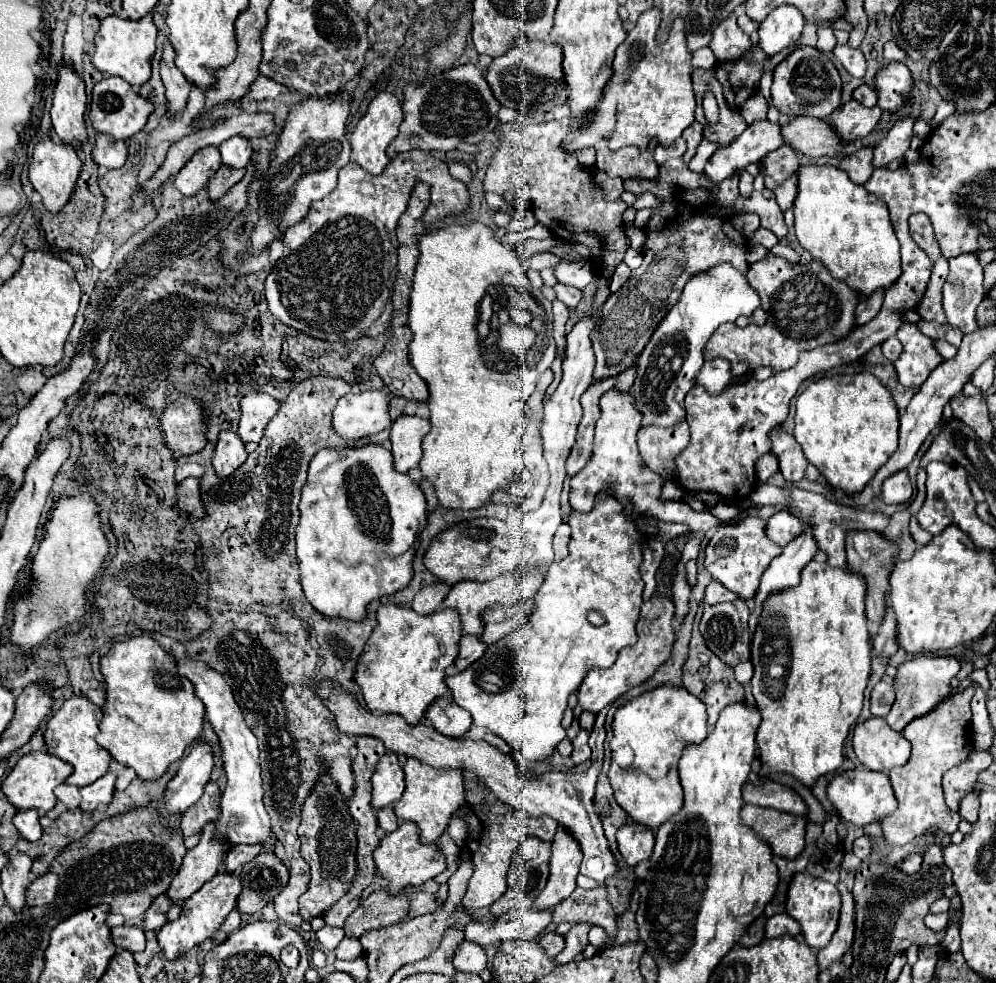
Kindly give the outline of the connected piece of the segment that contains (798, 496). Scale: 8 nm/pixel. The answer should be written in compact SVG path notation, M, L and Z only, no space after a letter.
M798 487L790 489L790 505L788 505L788 509L812 529L812 535L814 535L814 539L818 543L818 549L828 555L828 565L840 567L840 569L848 569L846 551L844 551L844 537L846 537L848 531L854 531L854 529L856 531L864 531L864 529L882 531L888 525L888 517L884 517L882 513L870 513L870 511L860 511L860 509L846 507L846 505L838 505L838 503L828 501L824 495L802 491Z

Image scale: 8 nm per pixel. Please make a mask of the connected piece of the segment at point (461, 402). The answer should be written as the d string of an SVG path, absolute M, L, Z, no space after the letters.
M468 223L468 225L450 225L450 227L444 227L444 229L436 229L436 231L428 231L426 235L420 237L420 257L418 257L418 263L416 263L416 273L414 273L414 285L412 285L412 293L410 293L410 329L414 331L414 339L410 343L410 365L414 367L414 371L426 381L428 385L428 407L430 407L430 423L432 423L432 429L430 433L426 435L426 439L422 441L422 459L420 459L420 473L422 473L422 479L426 479L432 489L436 491L436 497L438 497L438 505L444 507L444 509L460 509L460 511L470 511L470 509L480 509L484 505L488 505L492 501L492 495L500 489L506 489L514 479L516 475L526 467L526 459L528 460L528 453L526 447L528 447L527 437L531 437L531 443L533 443L534 435L533 430L530 427L530 420L532 416L532 410L527 405L528 397L532 395L534 391L534 385L538 381L538 375L550 367L556 358L556 345L552 336L547 336L545 340L545 348L542 351L542 357L537 363L534 369L514 369L514 371L508 371L508 369L492 369L492 365L486 365L482 363L482 353L478 349L478 333L474 331L476 323L478 323L478 303L482 301L482 295L486 295L486 291L494 285L512 285L512 287L526 287L526 293L530 293L536 301L546 301L540 293L540 289L534 289L526 277L526 270L522 266L522 261L516 257L514 249L512 247L504 247L496 237L494 237L494 231L488 229L486 225L482 223Z

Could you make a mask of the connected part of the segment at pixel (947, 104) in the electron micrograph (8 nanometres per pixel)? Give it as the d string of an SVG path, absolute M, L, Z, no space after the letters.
M944 99L944 101L938 105L938 111L936 111L936 115L934 115L932 123L930 123L930 125L932 125L932 129L934 129L936 125L940 125L940 121L942 121L942 119L946 119L948 115L952 115L954 111L956 111L956 103L954 103L954 101L946 101L946 99Z

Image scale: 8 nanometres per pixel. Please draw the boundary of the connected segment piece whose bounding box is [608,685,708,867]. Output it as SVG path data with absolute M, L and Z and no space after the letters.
M662 685L622 705L614 715L612 729L612 765L608 771L610 785L618 805L632 821L636 821L618 829L618 851L628 867L636 867L652 855L654 831L650 829L658 829L666 819L676 815L684 803L678 781L678 761L686 743L698 745L706 739L706 707L698 697L690 695L682 687Z

